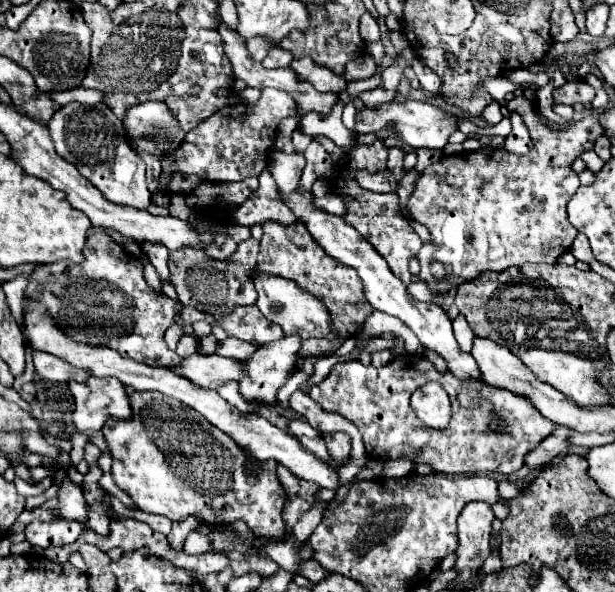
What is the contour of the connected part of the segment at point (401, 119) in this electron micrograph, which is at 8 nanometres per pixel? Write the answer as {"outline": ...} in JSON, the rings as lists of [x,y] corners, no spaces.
{"outline":[[[407,100],[407,102],[403,102],[403,104],[399,104],[399,102],[389,102],[389,104],[381,106],[379,110],[369,110],[369,108],[365,108],[365,110],[361,112],[361,116],[363,116],[363,120],[361,120],[359,124],[355,124],[355,130],[357,130],[359,134],[377,132],[377,130],[381,130],[383,126],[387,126],[389,122],[393,122],[397,134],[399,134],[409,146],[413,146],[413,148],[421,148],[421,146],[423,146],[423,148],[437,148],[437,150],[441,150],[441,148],[447,144],[449,136],[459,130],[459,120],[457,120],[457,116],[453,116],[453,114],[449,114],[449,112],[445,112],[445,110],[437,108],[437,106],[433,106],[433,104],[419,102],[419,100]]]}

